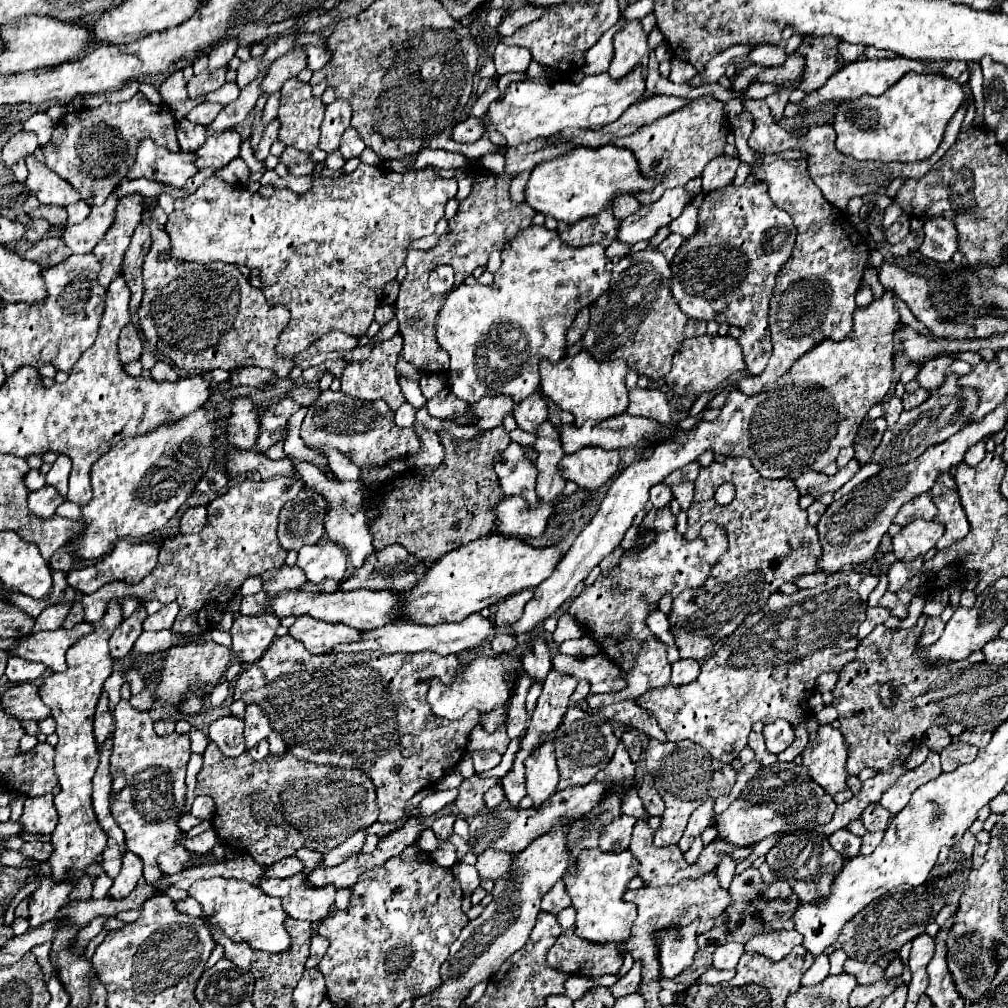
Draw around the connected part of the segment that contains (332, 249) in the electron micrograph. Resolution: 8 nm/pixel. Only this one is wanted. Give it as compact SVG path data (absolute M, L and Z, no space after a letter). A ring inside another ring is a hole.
M314 163L310 173L312 187L306 193L298 195L292 189L274 189L268 199L238 185L208 177L194 195L176 201L176 209L168 215L166 223L172 241L168 255L172 259L196 263L222 261L260 269L260 289L268 303L282 303L290 311L290 323L276 343L276 353L284 359L294 359L312 341L330 331L342 331L352 337L364 335L374 321L376 307L384 301L386 283L394 281L398 269L404 265L410 243L434 235L438 221L444 217L446 203L458 191L456 179L438 177L432 165L402 175L360 163L354 173L338 179L324 177L324 169L322 163Z

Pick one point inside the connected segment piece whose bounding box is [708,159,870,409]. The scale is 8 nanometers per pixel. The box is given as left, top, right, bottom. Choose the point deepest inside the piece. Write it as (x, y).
(813, 300)

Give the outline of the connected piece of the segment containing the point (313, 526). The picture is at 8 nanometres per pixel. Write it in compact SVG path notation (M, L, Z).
M302 487L298 497L280 511L278 543L286 551L298 551L302 545L314 545L322 541L324 519L328 511L324 495Z

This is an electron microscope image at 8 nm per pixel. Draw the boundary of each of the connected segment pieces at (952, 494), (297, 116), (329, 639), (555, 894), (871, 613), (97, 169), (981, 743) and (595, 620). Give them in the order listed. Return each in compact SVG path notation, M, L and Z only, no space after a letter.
M942 473L936 479L930 493L932 493L934 503L938 505L938 515L934 519L946 525L944 535L936 543L936 549L946 549L948 545L952 545L952 543L956 543L968 535L970 523L968 523L966 513L960 505L956 483L954 483L950 473Z
M288 79L280 91L278 117L280 133L278 139L302 151L314 151L320 139L320 123L324 119L324 105L312 97L308 83Z
M300 615L288 633L302 641L304 647L314 655L326 655L332 653L332 649L340 643L354 643L362 639L362 633L354 631L352 627L342 623L322 623L322 619L314 619L310 615Z
M558 881L544 897L542 897L542 911L548 913L558 913L560 909L570 905L570 895L566 895L566 885L562 881Z
M870 607L866 611L866 619L858 629L858 639L864 639L868 633L872 633L872 629L880 623L884 623L890 617L890 611L886 611L884 607Z
M136 93L124 103L104 103L98 109L78 109L66 113L46 145L40 145L46 167L66 179L94 207L104 203L120 179L124 179L134 165L134 153L142 139L152 139L160 147L180 151L176 141L176 119L168 107L152 105L142 93Z
M966 731L959 736L960 741L974 745L979 749L986 747L991 738L991 732L975 733Z
M670 507L650 511L642 525L640 535L656 531L654 543L648 547L634 547L624 551L614 575L598 575L598 579L588 585L570 605L568 613L590 633L592 639L600 645L602 653L616 663L626 675L626 689L618 693L590 693L584 701L590 709L602 709L624 699L638 699L654 687L666 687L670 683L670 663L666 659L668 645L662 643L646 625L646 617L652 611L658 611L658 601L662 595L670 593L678 597L690 587L702 587L714 563L726 553L728 537L724 527L708 521L704 523L700 535L692 541L684 539L676 531L676 519L670 513Z

